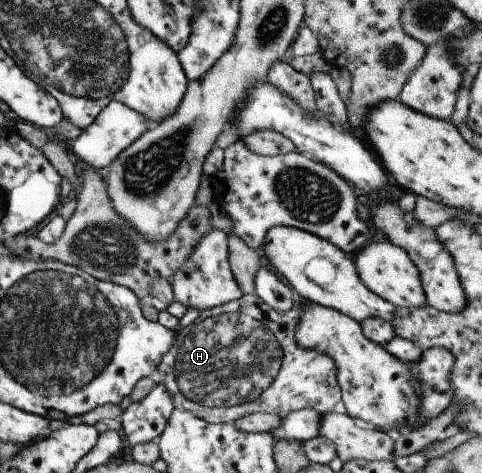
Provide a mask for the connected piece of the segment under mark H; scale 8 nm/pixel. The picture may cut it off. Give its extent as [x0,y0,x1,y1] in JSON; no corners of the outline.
[151,293,340,424]

